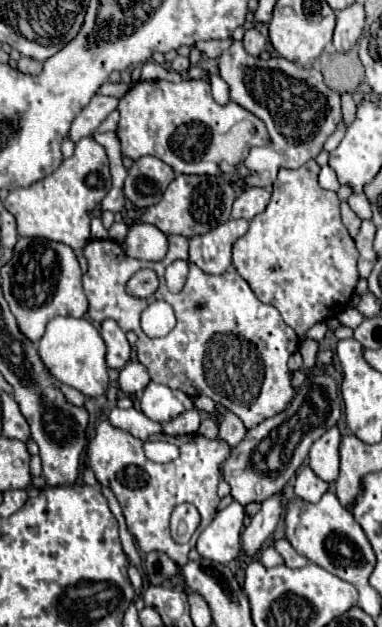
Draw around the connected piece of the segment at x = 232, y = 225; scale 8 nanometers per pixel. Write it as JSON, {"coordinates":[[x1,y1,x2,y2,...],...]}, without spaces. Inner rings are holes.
{"coordinates":[[228,220,222,226,190,240,190,262,206,274,222,274,232,264,232,244,244,236,248,220]]}

